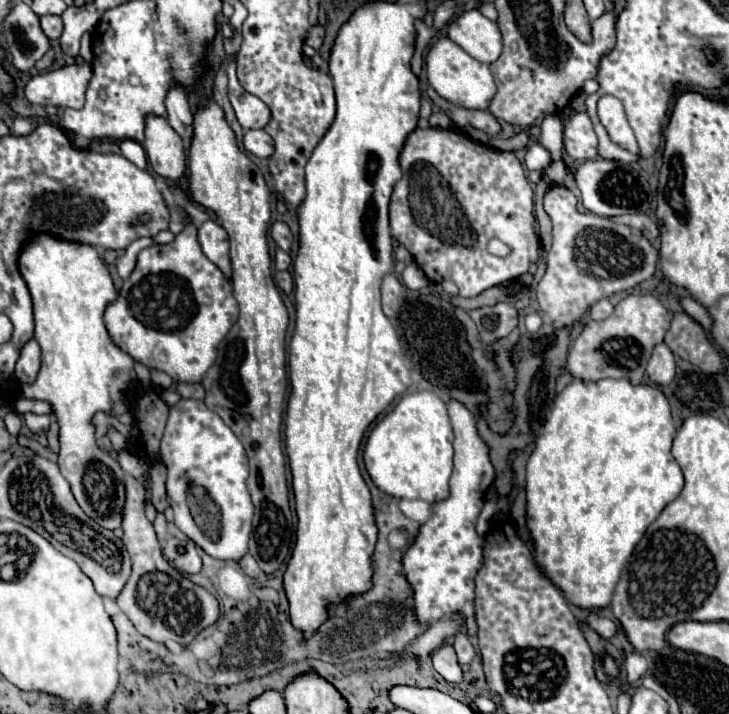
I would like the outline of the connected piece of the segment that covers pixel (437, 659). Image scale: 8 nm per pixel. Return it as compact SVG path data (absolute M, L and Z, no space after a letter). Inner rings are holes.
M442 645L432 653L434 669L448 681L448 683L462 683L462 669L456 661L456 653L450 645Z

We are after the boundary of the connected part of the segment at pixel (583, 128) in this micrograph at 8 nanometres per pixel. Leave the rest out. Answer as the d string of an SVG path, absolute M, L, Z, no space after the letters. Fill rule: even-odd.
M574 113L572 119L564 125L564 147L568 157L574 161L594 159L598 155L596 133L586 113Z

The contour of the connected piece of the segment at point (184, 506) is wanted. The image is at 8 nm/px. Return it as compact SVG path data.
M180 399L170 409L164 437L160 443L160 459L168 469L166 491L170 507L174 509L176 527L184 531L210 557L224 561L240 561L248 553L248 539L252 533L252 515L254 515L254 503L250 501L250 491L246 485L248 457L240 439L220 419L218 413L210 411L204 405L204 401Z

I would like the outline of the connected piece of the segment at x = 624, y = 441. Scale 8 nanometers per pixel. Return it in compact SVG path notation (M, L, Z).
M574 379L554 398L526 465L526 525L534 541L536 565L572 605L580 609L610 605L620 571L636 543L658 513L680 495L684 477L670 455L674 433L670 403L658 387L634 387L628 379L596 383Z

